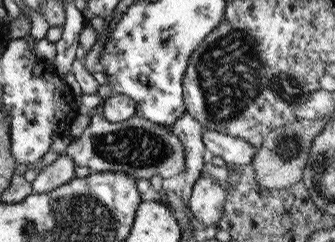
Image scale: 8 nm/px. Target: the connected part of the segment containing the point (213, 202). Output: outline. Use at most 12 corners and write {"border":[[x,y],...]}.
{"border":[[201,175],[188,205],[197,221],[222,219],[226,189]]}

